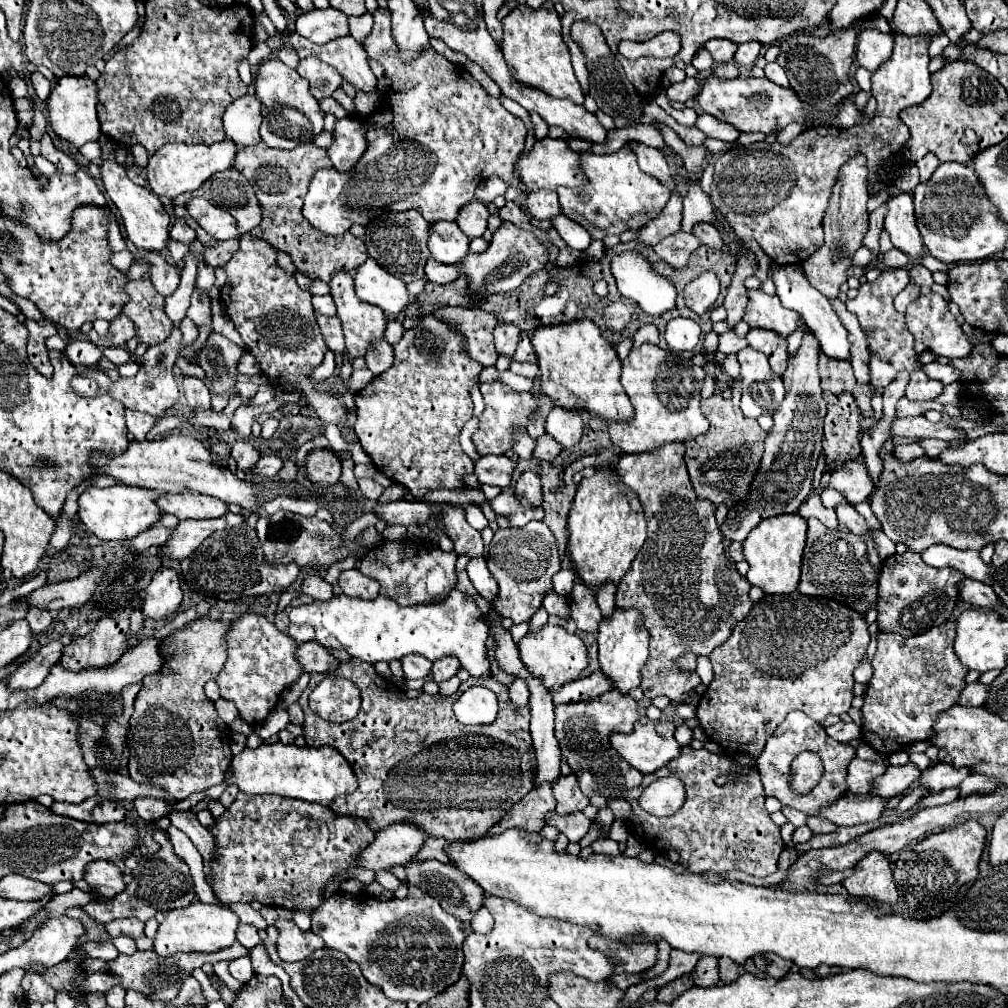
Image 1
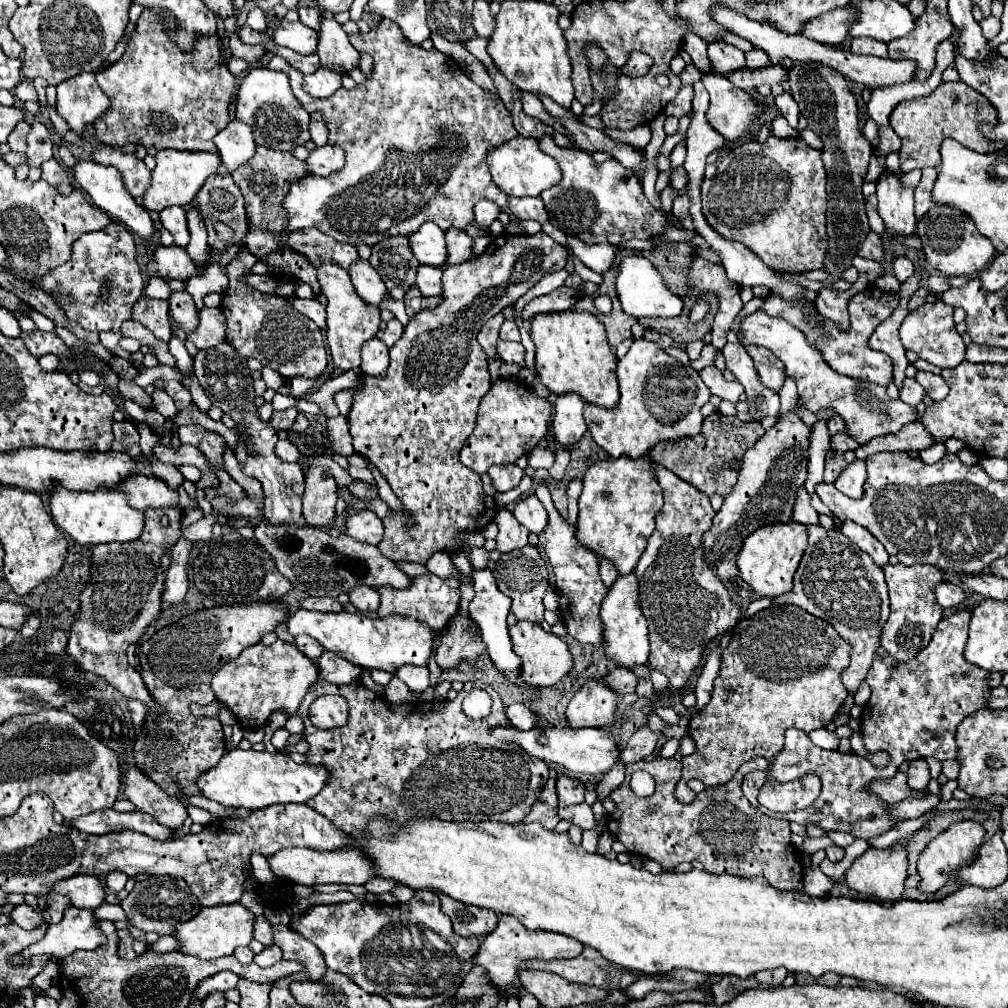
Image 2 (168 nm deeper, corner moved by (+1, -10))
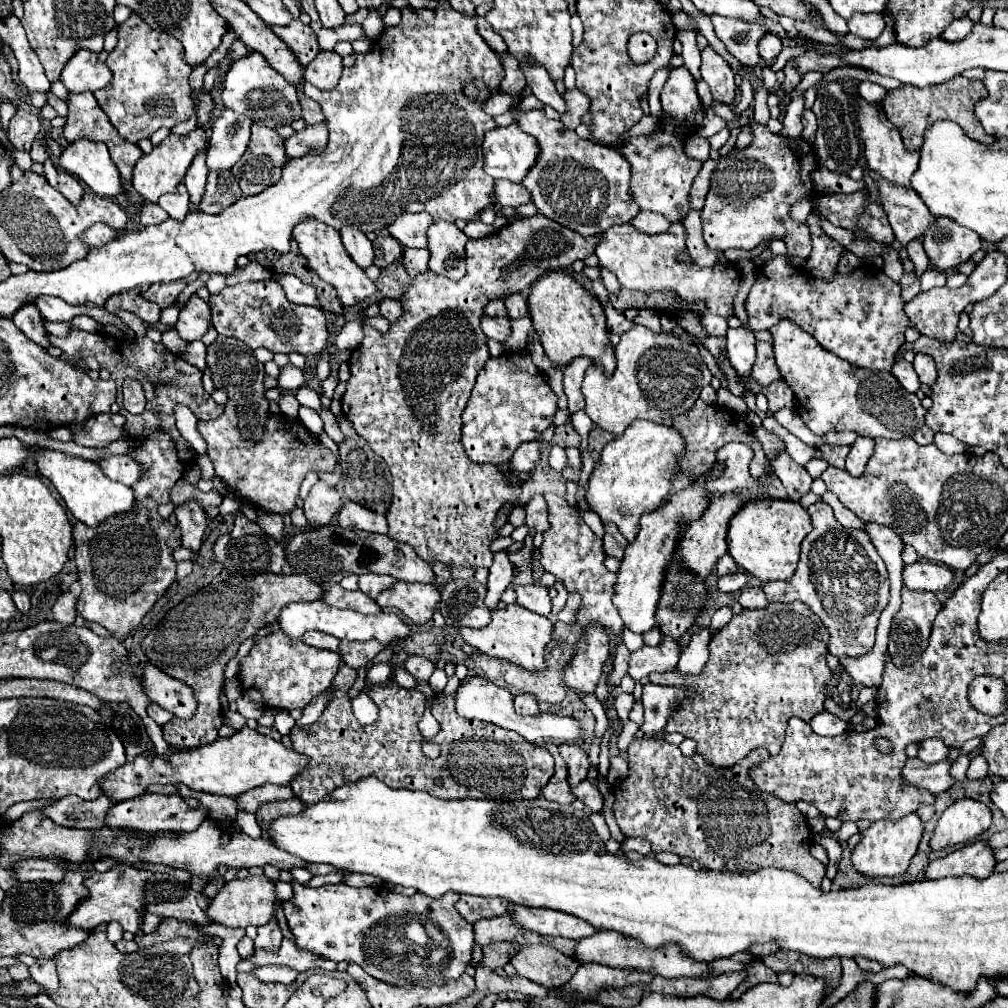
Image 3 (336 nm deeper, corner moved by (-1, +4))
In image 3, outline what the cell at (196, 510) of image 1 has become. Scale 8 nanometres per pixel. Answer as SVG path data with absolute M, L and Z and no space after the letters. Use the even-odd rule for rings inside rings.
M121 455L121 457L107 457L99 461L103 473L107 473L109 479L119 481L127 487L133 487L135 481L139 481L139 477L143 475L143 465L139 465L139 461L135 461L129 455Z

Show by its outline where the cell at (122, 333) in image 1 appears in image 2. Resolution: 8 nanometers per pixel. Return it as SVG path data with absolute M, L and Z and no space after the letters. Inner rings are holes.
M129 319L121 325L121 333L123 333L123 337L133 337L141 345L147 345L147 347L153 347L157 343L157 337L143 323L133 321L133 319Z

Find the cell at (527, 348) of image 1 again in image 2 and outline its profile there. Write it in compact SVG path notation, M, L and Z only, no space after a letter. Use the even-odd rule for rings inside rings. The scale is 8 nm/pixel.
M497 339L497 355L499 359L503 359L505 363L517 363L517 365L525 365L525 347L521 343L513 343L513 341L503 341Z

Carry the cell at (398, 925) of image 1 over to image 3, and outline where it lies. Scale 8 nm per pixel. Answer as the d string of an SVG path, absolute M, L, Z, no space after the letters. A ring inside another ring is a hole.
M293 883L293 899L283 903L287 925L295 935L295 943L299 949L311 951L315 955L323 955L335 963L347 961L363 967L371 977L385 981L395 987L407 985L443 985L447 979L461 977L465 967L471 963L473 953L473 925L467 923L455 909L457 893L445 893L435 901L433 897L423 897L423 893L415 893L413 897L405 897L399 893L391 893L383 887L363 887L353 889L343 883L323 885L323 887L307 887L301 883Z

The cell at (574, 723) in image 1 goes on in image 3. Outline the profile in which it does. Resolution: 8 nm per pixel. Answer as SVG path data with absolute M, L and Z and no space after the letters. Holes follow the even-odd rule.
M599 625L585 627L573 661L565 667L565 683L577 693L593 693L609 659L609 633Z

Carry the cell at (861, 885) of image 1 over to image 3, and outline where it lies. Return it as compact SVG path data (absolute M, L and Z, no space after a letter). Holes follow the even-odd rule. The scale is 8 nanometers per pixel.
M909 813L897 823L875 821L871 823L869 829L863 831L863 839L853 849L851 861L855 869L865 877L901 877L907 871L909 861L917 851L921 833L923 833L923 823L915 813Z

